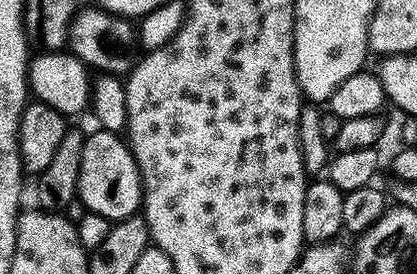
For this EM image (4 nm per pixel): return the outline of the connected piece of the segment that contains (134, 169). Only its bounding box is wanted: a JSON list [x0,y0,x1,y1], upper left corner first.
[78,130,143,221]

